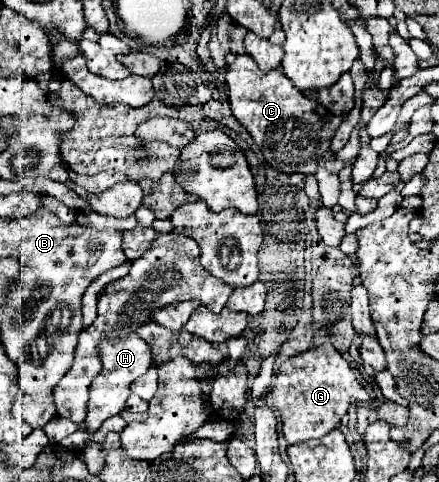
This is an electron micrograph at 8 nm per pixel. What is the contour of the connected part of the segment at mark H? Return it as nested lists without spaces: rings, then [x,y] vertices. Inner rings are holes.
[[[124,334],[122,338],[102,338],[98,344],[102,372],[94,378],[90,386],[90,400],[88,400],[88,416],[82,426],[92,436],[106,418],[120,414],[126,408],[126,398],[130,396],[130,384],[142,376],[152,366],[152,352],[150,346],[138,338],[138,334]]]

